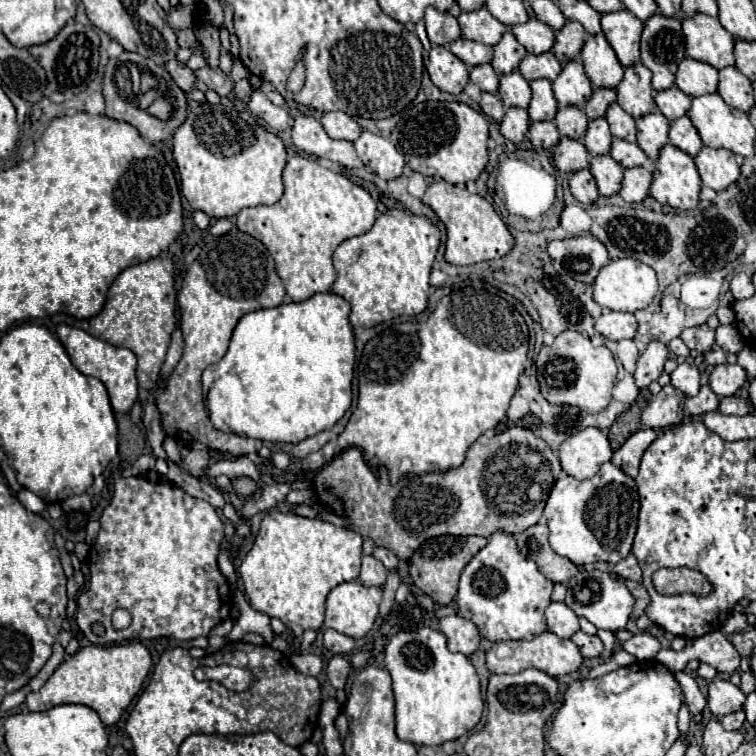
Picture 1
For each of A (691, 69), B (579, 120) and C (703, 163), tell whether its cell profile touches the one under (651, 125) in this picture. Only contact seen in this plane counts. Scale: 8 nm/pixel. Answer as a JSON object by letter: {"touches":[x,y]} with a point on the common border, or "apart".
{"A":"apart","B":"apart","C":"apart"}

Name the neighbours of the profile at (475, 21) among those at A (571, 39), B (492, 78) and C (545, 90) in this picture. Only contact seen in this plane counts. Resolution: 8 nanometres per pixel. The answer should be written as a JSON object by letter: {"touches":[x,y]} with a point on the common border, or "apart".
{"A":"apart","B":"apart","C":"apart"}

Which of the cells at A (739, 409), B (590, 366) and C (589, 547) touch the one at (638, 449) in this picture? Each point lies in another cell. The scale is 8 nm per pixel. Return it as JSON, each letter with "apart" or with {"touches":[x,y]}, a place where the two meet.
{"A":"apart","B":"apart","C":{"touches":[622,469]}}

